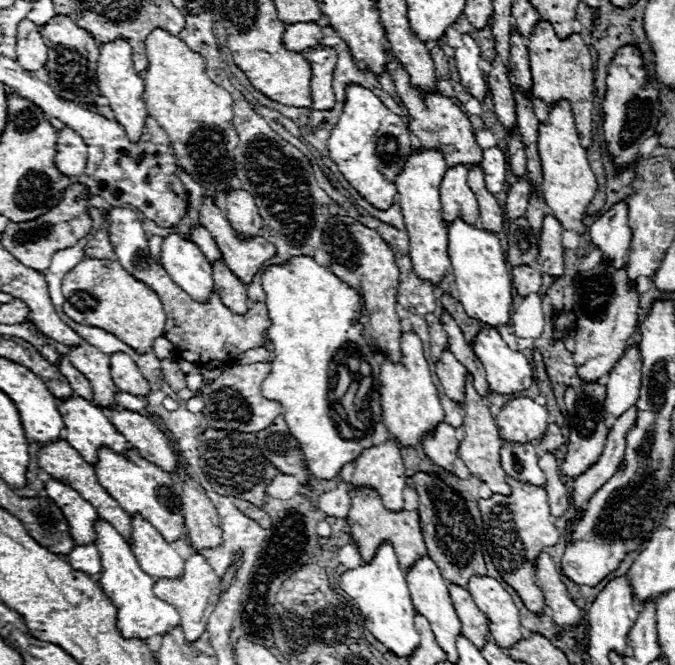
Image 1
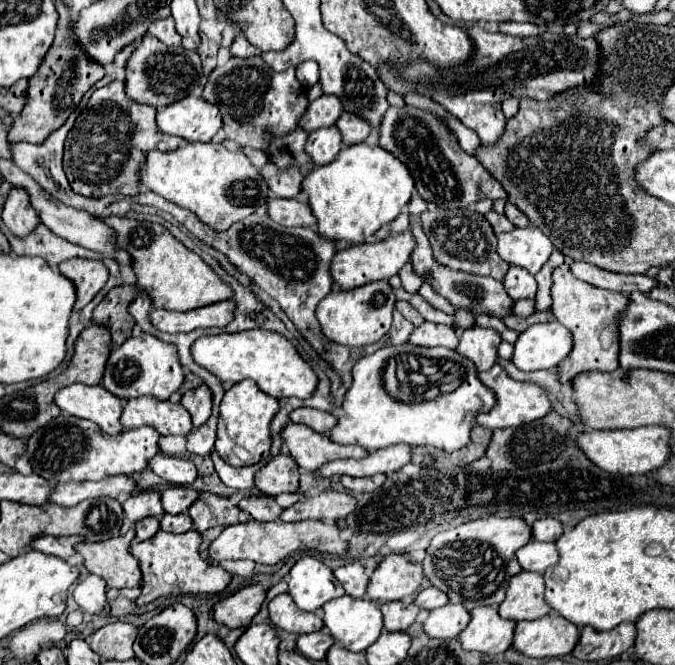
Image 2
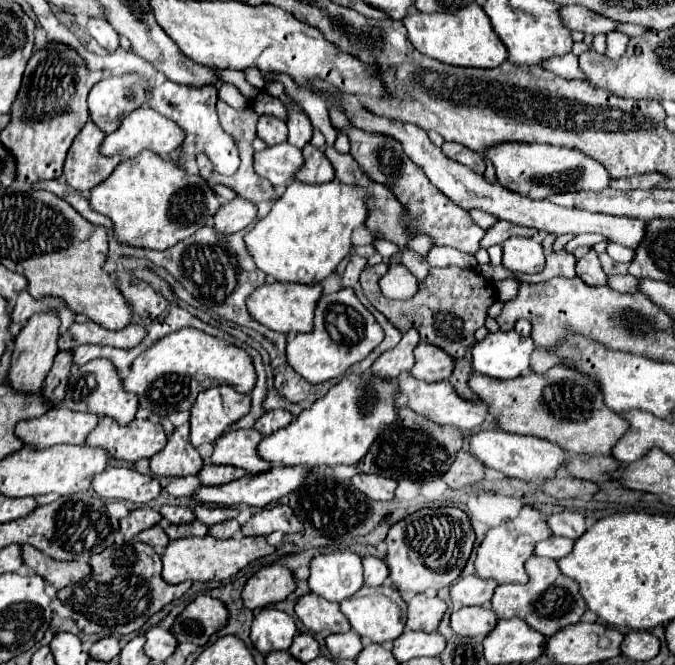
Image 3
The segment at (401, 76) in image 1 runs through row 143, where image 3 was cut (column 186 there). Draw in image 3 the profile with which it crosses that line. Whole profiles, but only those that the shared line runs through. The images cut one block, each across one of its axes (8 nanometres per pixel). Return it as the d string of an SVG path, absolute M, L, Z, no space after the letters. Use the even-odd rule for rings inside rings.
M190 422L178 426L168 438L164 450L150 460L150 470L156 476L190 476L204 466L198 450L190 444Z

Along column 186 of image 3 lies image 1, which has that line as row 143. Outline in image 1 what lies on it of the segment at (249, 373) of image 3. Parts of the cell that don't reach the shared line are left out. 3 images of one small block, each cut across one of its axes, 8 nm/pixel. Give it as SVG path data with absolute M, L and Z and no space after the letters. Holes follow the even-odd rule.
M358 84L346 86L346 104L338 124L328 140L328 154L338 164L344 178L366 198L374 208L386 210L394 204L396 174L400 174L406 154L410 152L410 134L406 124L380 98Z

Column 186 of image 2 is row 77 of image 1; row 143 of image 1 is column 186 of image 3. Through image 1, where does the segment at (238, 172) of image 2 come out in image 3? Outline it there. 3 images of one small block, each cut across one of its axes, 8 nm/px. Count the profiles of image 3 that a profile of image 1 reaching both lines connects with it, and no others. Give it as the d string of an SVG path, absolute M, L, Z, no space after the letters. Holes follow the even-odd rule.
M140 152L136 158L120 162L104 182L92 188L90 202L96 212L108 216L114 222L114 232L118 240L128 242L132 246L152 248L152 250L166 250L168 246L174 246L176 242L192 236L198 228L212 226L214 214L220 208L216 192L208 188L200 176L188 174L176 162L166 160L154 152Z

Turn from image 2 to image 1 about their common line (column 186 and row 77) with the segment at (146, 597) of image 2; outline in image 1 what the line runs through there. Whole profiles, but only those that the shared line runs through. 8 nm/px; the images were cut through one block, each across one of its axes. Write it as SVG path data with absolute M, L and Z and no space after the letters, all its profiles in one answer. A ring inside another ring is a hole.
M540 20L534 32L528 38L528 54L530 54L530 68L532 68L532 96L542 98L548 104L558 102L560 98L570 100L572 112L576 118L578 136L582 146L588 148L592 140L592 98L594 98L594 62L592 56L580 38L580 34L570 34L568 38L560 40L550 26L550 22Z

